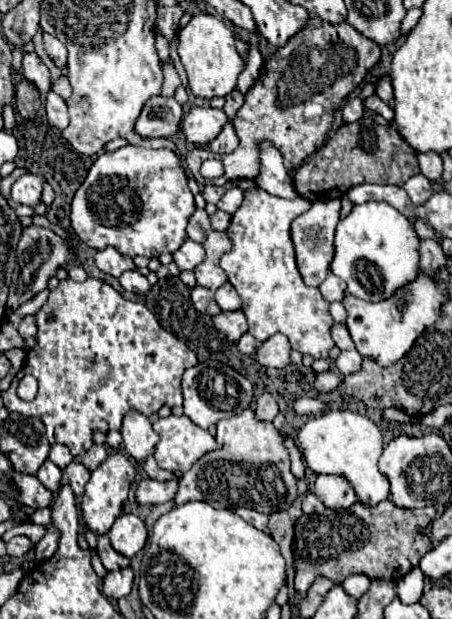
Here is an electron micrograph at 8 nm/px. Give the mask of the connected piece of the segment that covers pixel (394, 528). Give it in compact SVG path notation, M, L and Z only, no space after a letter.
M390 500L378 506L364 506L356 502L348 510L330 510L322 514L302 516L296 522L294 556L296 556L296 590L306 592L316 576L326 576L334 584L344 582L352 574L366 574L368 578L398 580L410 568L418 566L420 558L432 550L430 538L420 534L420 526L428 526L436 518L434 506L422 510L398 508Z

